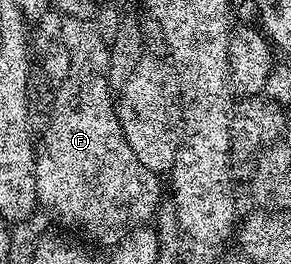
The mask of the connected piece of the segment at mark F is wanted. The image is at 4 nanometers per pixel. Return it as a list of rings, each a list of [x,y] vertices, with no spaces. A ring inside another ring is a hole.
[[[63,19],[62,33],[60,39],[67,44],[68,53],[71,55],[71,65],[69,67],[68,76],[57,85],[55,96],[54,109],[52,110],[51,122],[48,123],[48,128],[42,132],[40,139],[36,144],[34,153],[34,177],[36,178],[36,194],[38,195],[39,203],[56,202],[54,206],[54,216],[62,224],[67,224],[70,228],[79,228],[84,235],[87,236],[87,241],[95,240],[98,244],[107,244],[113,246],[121,244],[122,240],[133,228],[143,227],[147,222],[155,219],[156,213],[163,203],[162,188],[164,192],[164,184],[160,181],[159,173],[146,169],[142,172],[145,166],[140,162],[140,158],[136,158],[136,154],[132,154],[132,146],[128,146],[128,142],[122,133],[122,123],[118,121],[118,110],[116,107],[115,97],[110,97],[110,88],[112,89],[112,81],[110,79],[110,50],[107,41],[102,41],[102,32],[97,27],[99,26],[93,20],[71,20]]]

